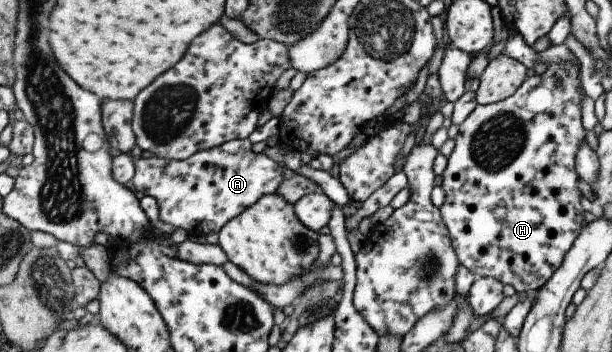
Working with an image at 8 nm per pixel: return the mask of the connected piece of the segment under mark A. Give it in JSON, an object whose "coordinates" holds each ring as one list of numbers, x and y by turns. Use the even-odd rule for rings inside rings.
{"coordinates":[[248,138,233,139,212,149,200,150,184,160,166,160,158,157,137,157,134,173,130,179,130,188,141,197,150,195,156,200,158,217,165,224,176,229,184,229,188,235,210,235,218,233,222,225,228,223,232,217,242,213,246,207,256,203,260,197,275,193,280,185,284,166,272,161,264,153,254,153]]}

